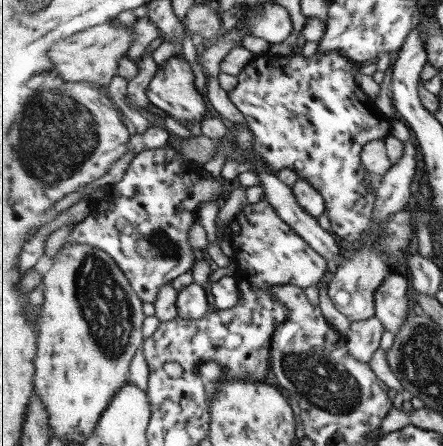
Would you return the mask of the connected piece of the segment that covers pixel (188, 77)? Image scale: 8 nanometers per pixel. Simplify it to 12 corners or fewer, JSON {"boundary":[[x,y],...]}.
{"boundary":[[184,56],[158,67],[145,93],[178,121],[212,114]]}

